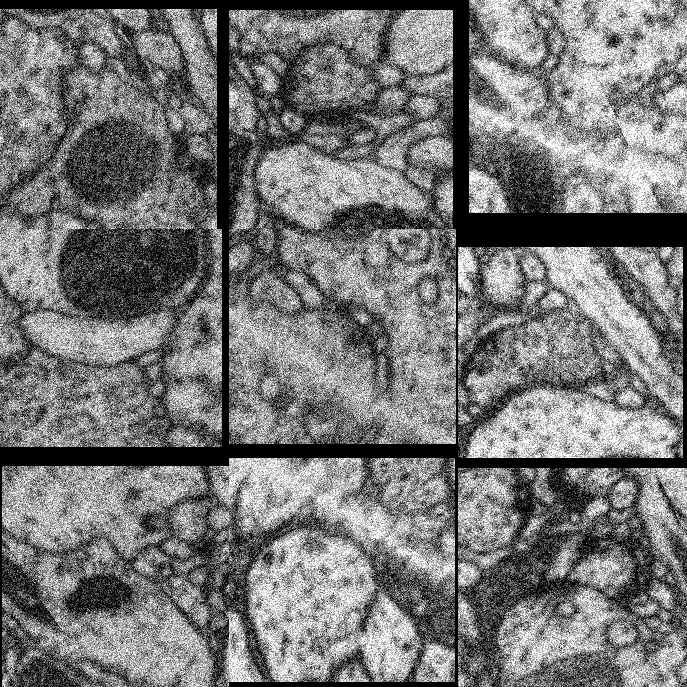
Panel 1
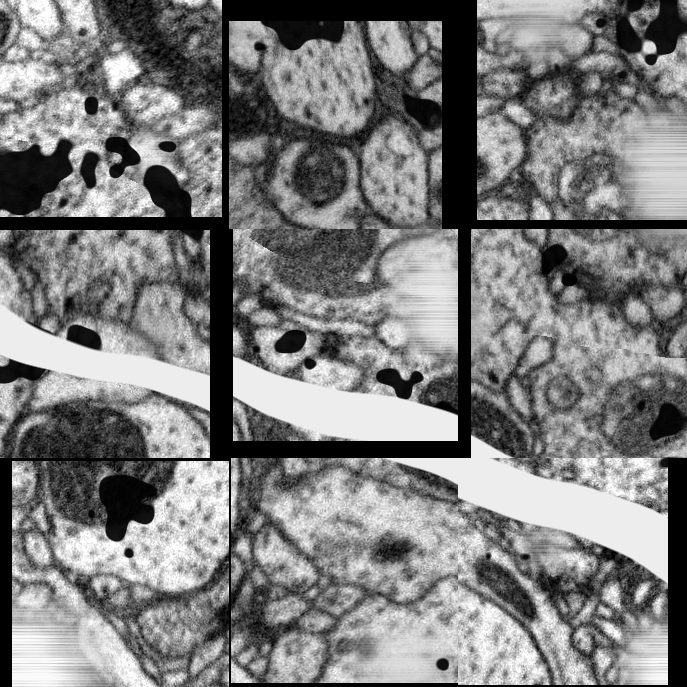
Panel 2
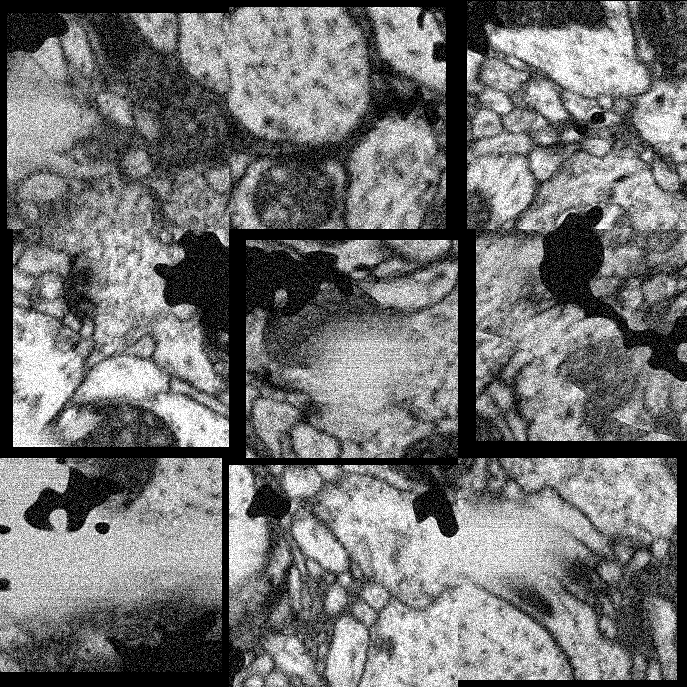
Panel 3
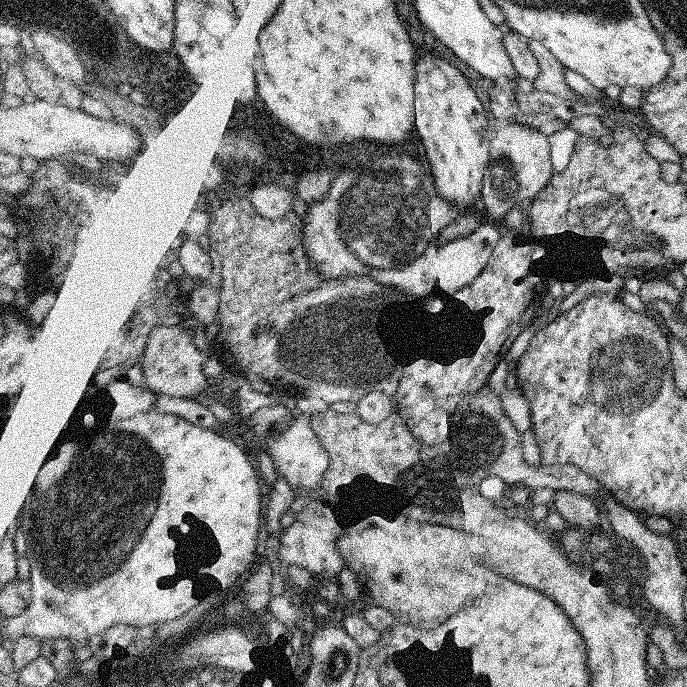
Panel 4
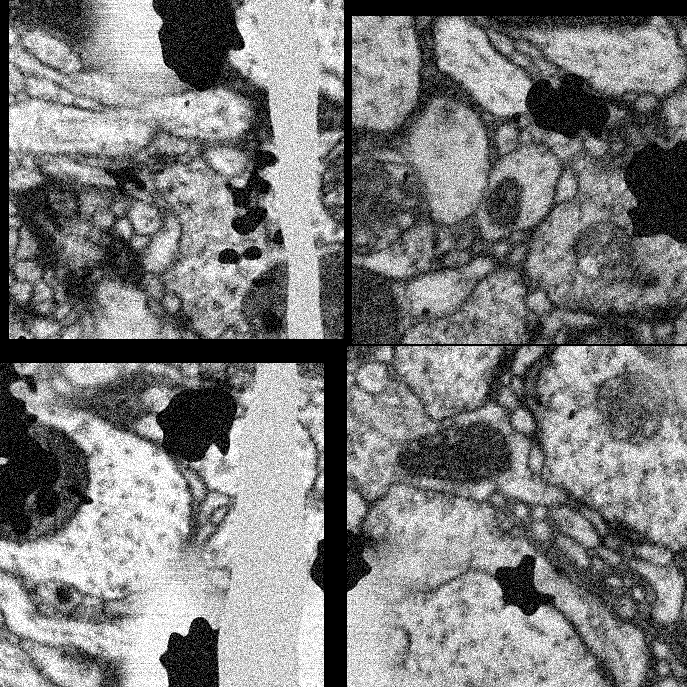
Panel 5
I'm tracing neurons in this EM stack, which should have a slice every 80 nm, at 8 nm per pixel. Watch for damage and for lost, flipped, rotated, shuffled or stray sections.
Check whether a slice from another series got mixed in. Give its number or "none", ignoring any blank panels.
none

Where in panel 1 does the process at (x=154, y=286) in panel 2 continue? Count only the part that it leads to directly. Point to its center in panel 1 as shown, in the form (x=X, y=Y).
(x=95, y=604)

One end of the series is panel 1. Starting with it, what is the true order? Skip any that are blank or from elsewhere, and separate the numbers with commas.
1, 2, 3, 4, 5

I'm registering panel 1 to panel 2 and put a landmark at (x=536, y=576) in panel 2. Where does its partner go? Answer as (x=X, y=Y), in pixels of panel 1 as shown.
(x=654, y=564)

